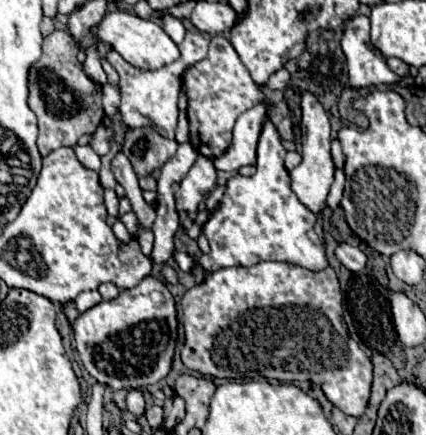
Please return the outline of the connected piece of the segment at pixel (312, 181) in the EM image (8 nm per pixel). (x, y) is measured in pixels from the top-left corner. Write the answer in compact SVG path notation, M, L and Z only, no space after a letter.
M303 92L301 94L301 110L303 110L303 120L301 120L301 202L311 210L319 212L325 208L325 198L329 194L331 182L333 182L333 160L329 154L329 142L331 142L331 124L327 118L327 112L323 110L321 102L317 100L315 94Z

